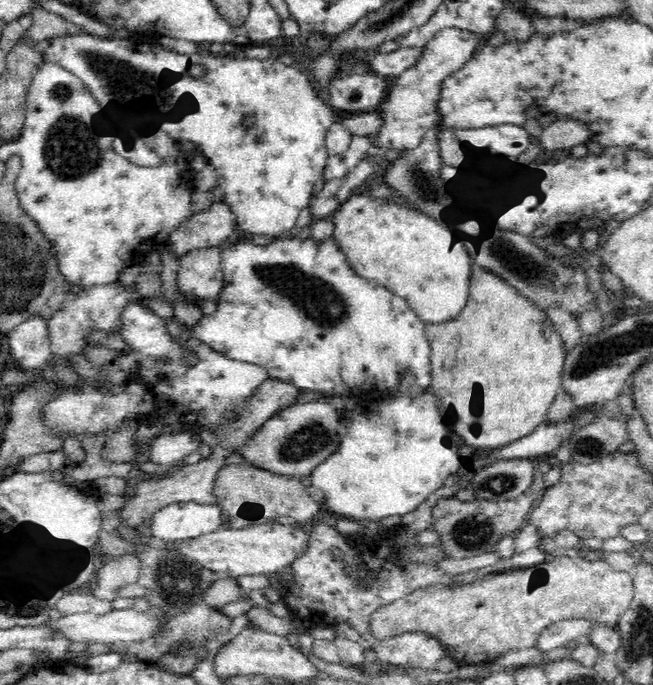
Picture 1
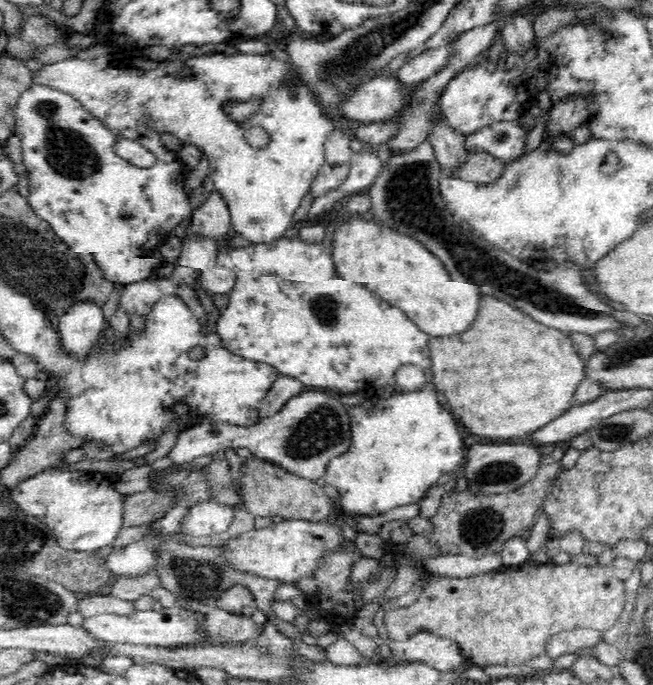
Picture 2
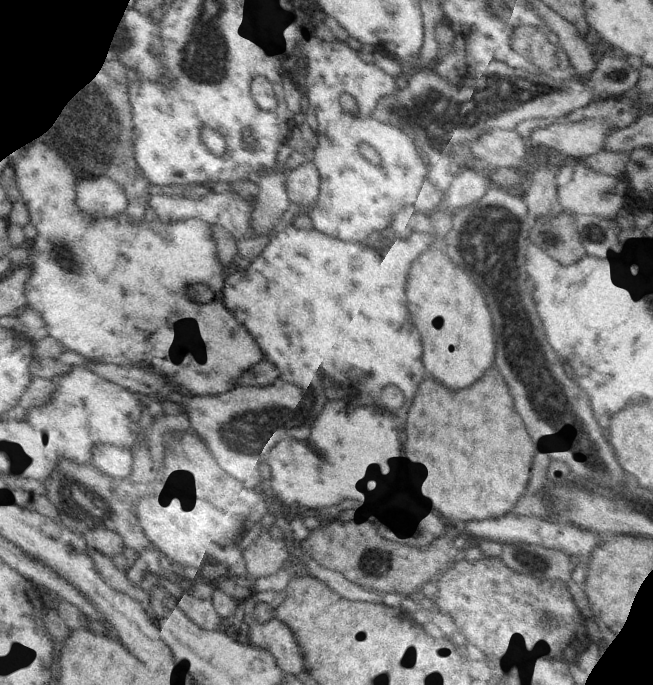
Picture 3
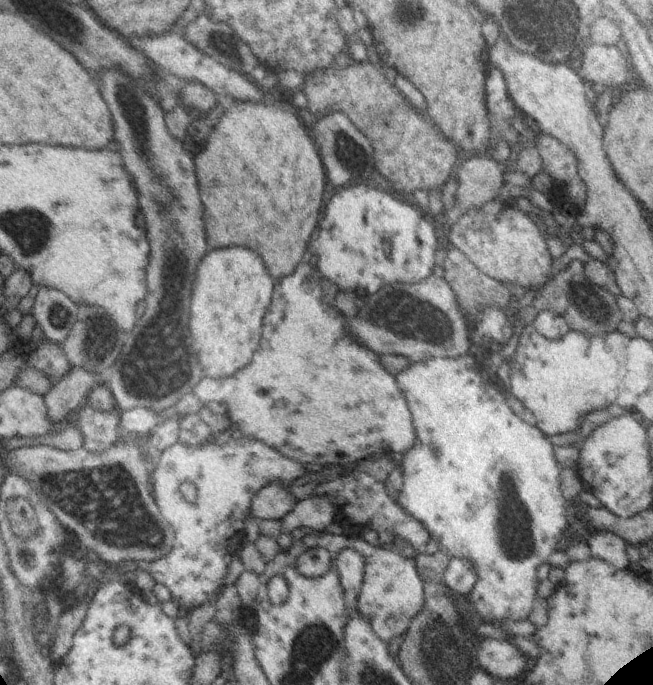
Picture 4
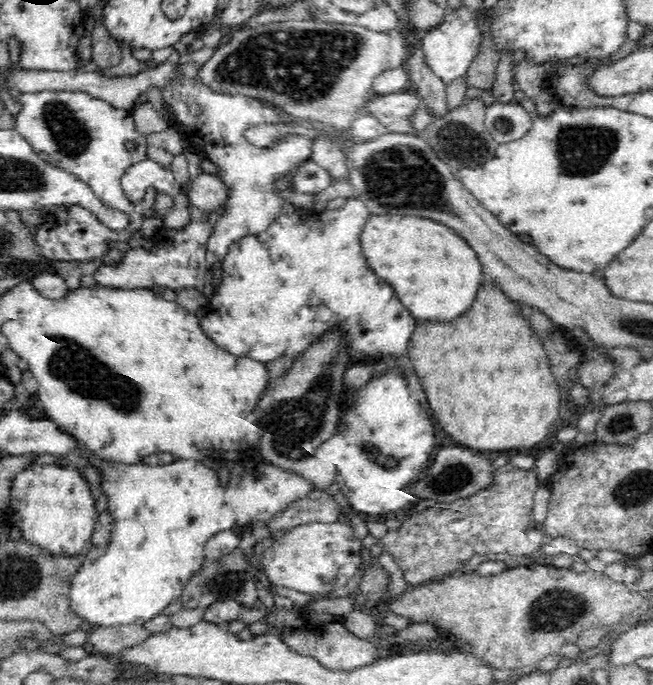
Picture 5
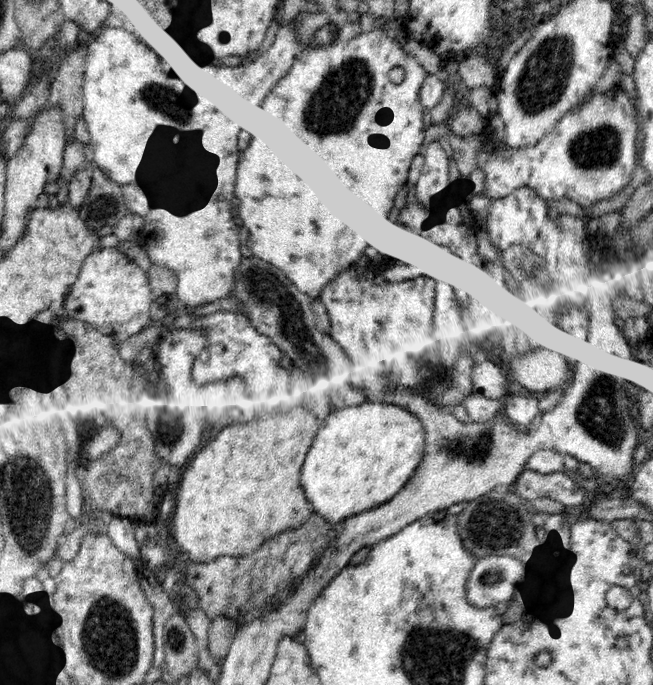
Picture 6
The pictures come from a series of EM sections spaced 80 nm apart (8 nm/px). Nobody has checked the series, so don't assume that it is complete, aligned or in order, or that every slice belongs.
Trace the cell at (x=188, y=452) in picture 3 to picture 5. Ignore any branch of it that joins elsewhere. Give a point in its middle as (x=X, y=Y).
(x=320, y=508)

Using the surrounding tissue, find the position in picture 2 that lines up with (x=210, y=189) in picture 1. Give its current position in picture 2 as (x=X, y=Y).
(x=203, y=186)

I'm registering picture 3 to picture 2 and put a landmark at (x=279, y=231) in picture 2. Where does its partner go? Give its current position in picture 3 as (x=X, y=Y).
(x=354, y=237)

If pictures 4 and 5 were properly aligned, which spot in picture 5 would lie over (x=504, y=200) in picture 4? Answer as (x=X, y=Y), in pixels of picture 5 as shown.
(x=341, y=585)

